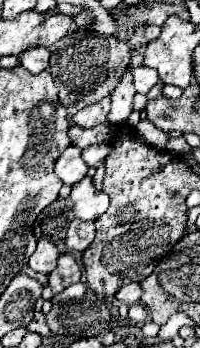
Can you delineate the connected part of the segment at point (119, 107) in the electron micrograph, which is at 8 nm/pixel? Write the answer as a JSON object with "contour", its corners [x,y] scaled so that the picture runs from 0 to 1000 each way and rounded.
{"contour":[[[630,195],[630,207],[610,213],[590,247],[560,264],[560,310],[550,310],[550,328],[540,328],[540,345],[560,356],[610,356],[660,328],[660,276],[680,270],[680,259],[670,259],[650,207],[660,201]]]}

